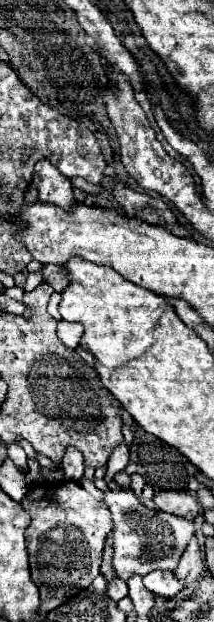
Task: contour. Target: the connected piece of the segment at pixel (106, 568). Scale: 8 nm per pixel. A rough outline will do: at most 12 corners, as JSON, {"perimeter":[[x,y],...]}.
{"perimeter":[[104,546],[100,572],[110,583],[115,572],[112,567],[112,546]]}

